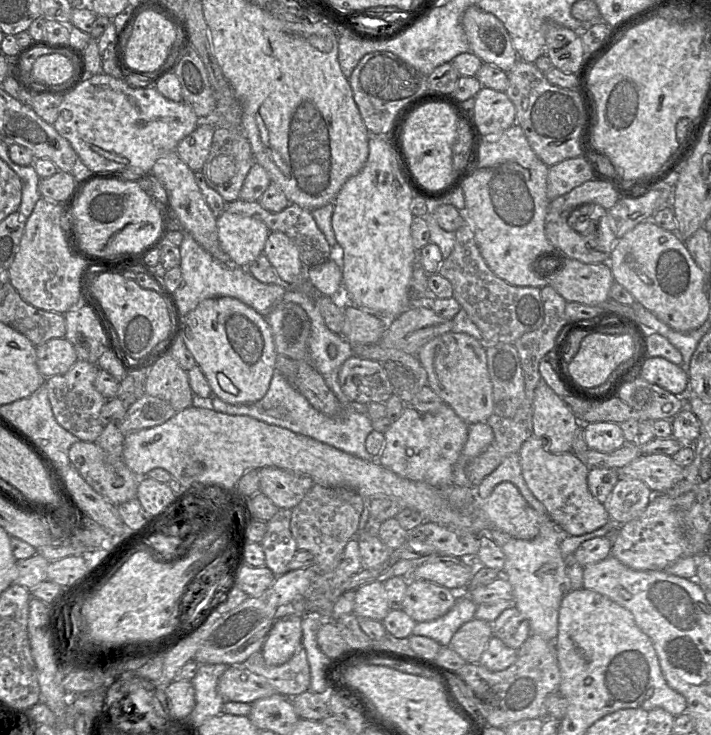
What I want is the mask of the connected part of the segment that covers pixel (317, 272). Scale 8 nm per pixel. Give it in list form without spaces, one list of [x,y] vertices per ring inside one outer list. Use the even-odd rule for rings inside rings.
[[[334,259],[306,269],[308,280],[324,295],[338,297],[343,291],[343,271]]]

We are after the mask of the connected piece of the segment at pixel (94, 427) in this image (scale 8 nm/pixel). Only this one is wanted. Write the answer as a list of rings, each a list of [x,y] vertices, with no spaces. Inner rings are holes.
[[[77,360],[65,374],[51,376],[45,380],[48,399],[58,424],[80,441],[91,443],[96,442],[104,428],[100,424],[99,414],[106,399],[94,386],[98,370],[97,364]]]

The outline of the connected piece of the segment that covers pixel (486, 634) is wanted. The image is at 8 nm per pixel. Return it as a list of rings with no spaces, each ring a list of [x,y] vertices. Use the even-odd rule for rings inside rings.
[[[473,618],[454,633],[449,646],[468,664],[479,663],[492,636],[491,623]]]

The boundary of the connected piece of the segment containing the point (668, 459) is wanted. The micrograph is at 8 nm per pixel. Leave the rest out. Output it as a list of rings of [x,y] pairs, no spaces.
[[[640,454],[618,469],[620,477],[630,477],[644,482],[653,494],[661,494],[683,478],[684,468],[672,456],[665,454]]]

